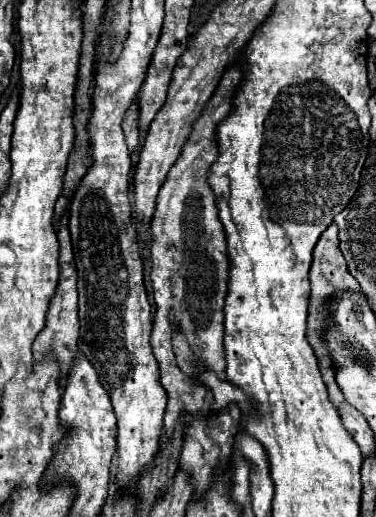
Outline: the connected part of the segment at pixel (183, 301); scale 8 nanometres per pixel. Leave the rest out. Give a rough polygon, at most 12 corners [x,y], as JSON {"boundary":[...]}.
{"boundary":[[225,71],[167,173],[151,219],[151,345],[165,435],[211,411],[179,369],[225,377],[227,243],[207,171],[243,79]]}

